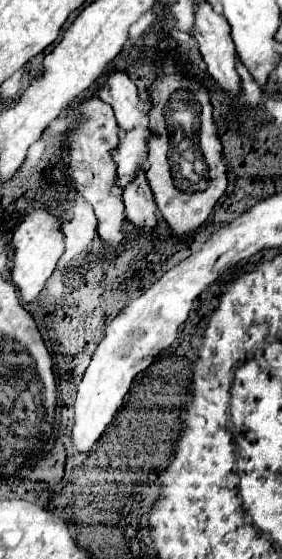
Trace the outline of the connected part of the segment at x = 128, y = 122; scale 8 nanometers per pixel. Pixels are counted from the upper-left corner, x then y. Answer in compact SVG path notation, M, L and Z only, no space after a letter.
M109 70L105 76L105 82L97 90L97 96L103 102L111 104L111 108L115 110L115 118L117 118L119 128L131 130L133 126L147 122L147 114L143 114L137 108L137 102L139 102L137 88L125 72Z

